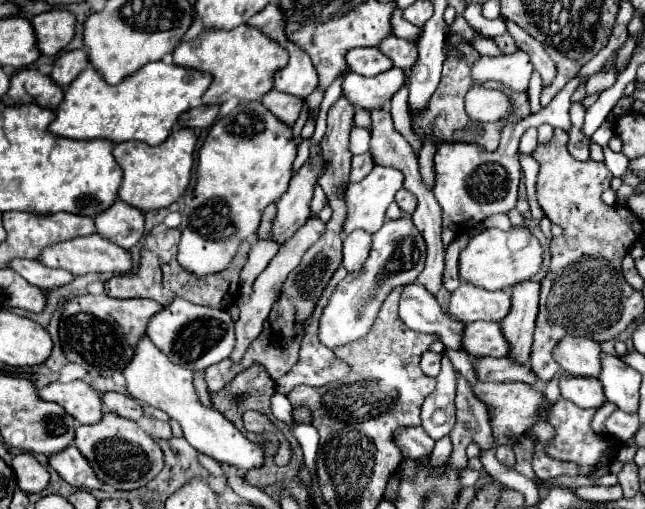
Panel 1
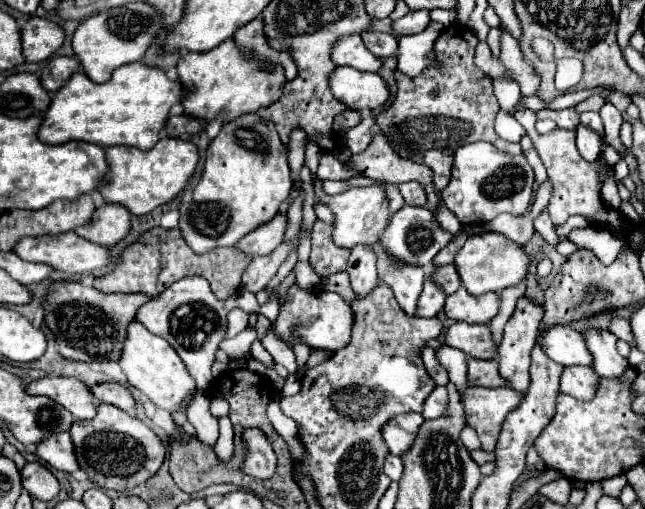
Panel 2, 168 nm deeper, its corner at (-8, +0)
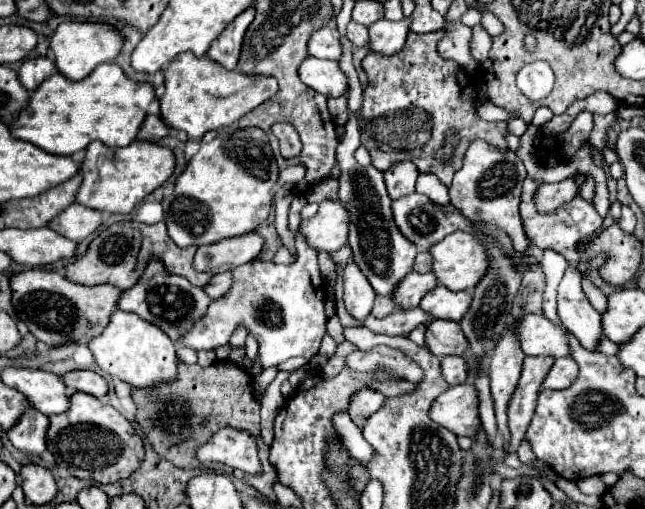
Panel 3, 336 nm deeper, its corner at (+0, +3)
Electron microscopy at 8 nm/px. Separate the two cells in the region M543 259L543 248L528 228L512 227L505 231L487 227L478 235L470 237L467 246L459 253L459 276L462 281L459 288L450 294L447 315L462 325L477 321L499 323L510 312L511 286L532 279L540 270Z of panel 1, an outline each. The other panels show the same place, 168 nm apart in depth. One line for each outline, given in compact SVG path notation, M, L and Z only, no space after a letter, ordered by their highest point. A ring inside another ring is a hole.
M487 227L470 237L459 253L459 276L466 283L484 290L510 290L511 286L530 280L543 264L543 248L532 232L525 227L512 227L508 231Z
M462 280L449 298L447 315L462 325L477 321L499 323L510 312L510 290L484 290Z

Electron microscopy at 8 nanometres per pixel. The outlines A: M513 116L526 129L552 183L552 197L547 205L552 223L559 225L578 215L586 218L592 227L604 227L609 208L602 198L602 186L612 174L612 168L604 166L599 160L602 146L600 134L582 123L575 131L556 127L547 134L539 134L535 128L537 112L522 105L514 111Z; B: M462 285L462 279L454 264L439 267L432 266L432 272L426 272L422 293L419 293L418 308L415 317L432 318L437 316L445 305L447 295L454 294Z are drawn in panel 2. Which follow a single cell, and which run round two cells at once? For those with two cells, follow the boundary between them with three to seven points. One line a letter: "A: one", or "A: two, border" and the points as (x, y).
A: two, border (575, 130), (576, 136), (574, 140), (579, 155), (588, 161), (598, 159)
B: two, border (439, 267), (433, 272), (431, 277), (447, 294)

